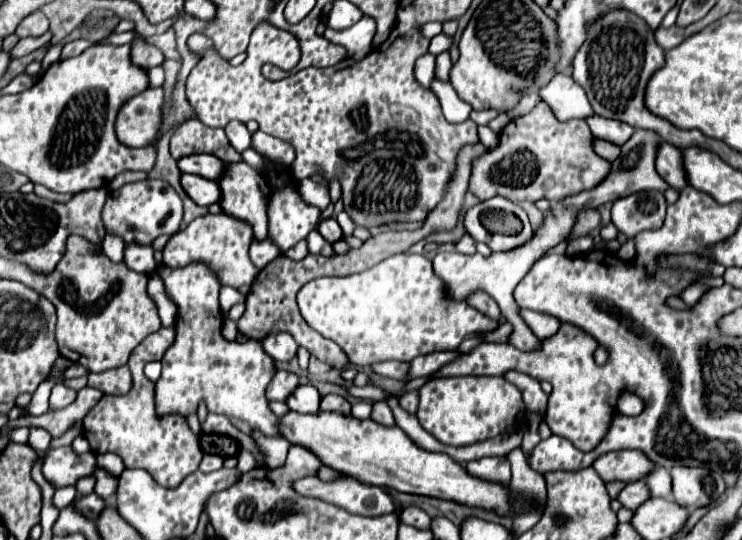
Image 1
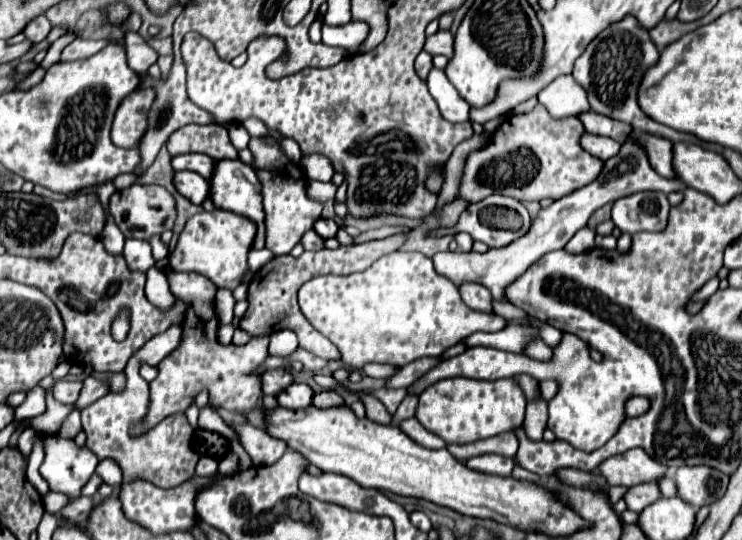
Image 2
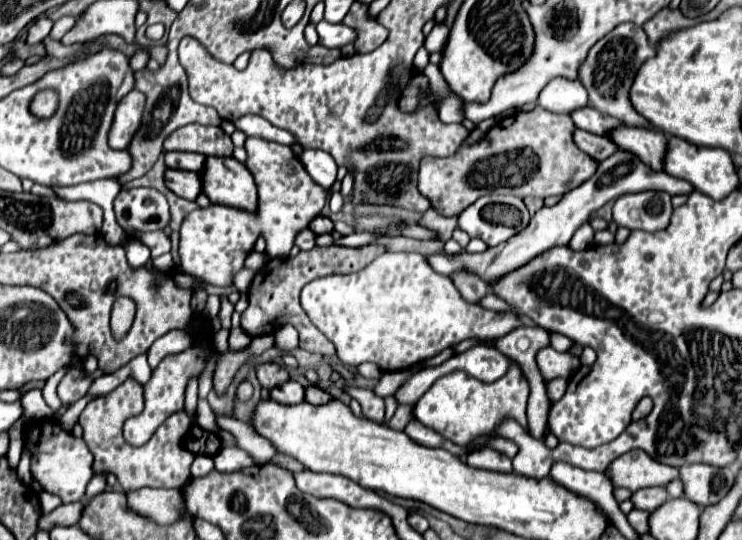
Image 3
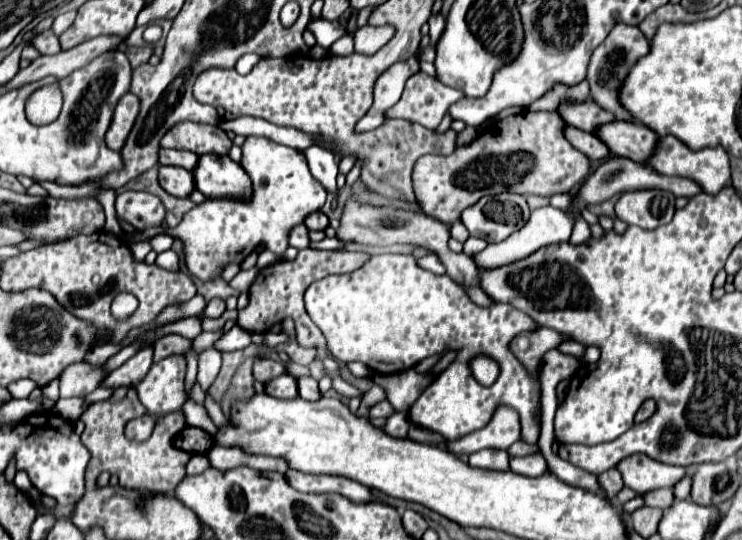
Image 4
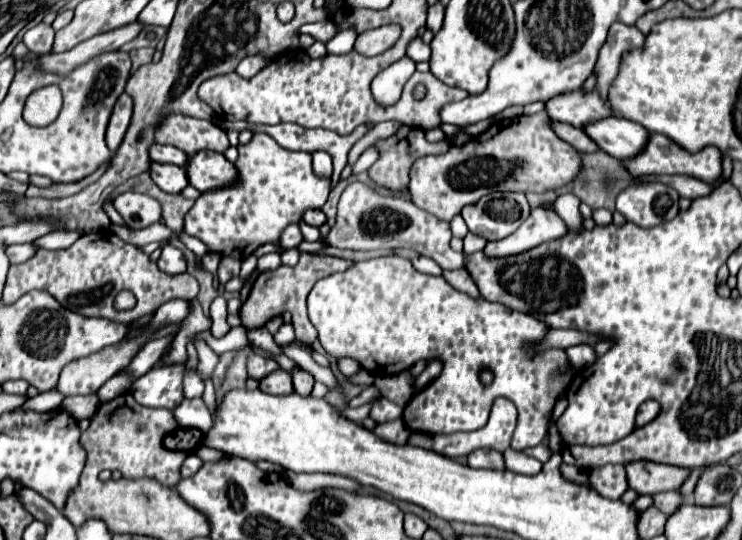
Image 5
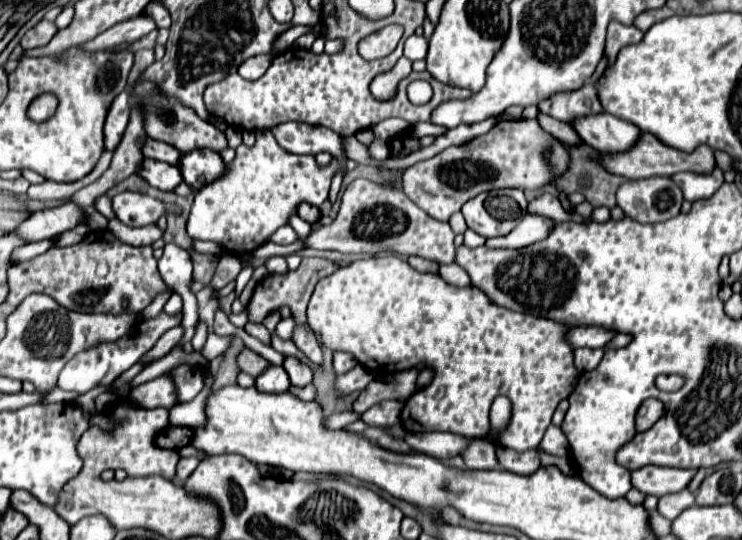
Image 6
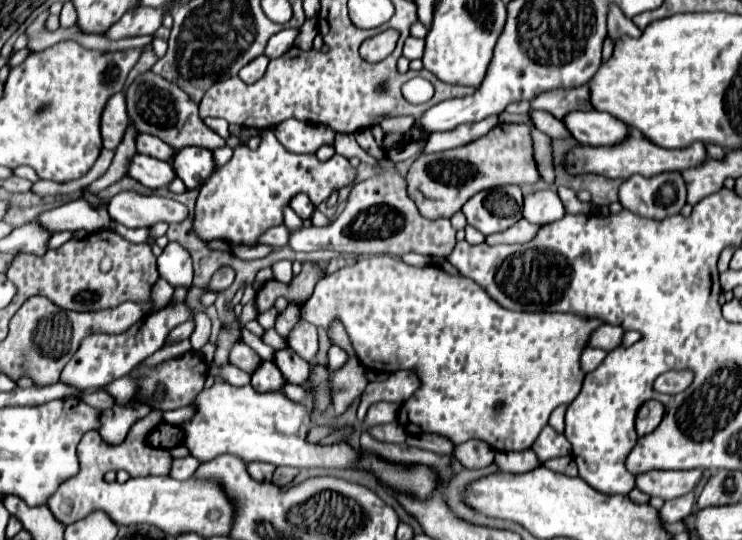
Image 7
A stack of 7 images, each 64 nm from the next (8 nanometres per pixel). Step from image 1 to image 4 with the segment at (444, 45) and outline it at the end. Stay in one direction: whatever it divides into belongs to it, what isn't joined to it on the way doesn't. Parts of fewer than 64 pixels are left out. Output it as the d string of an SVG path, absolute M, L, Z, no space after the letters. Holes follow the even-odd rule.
M432 16L432 18L428 20L428 24L430 24L430 46L436 48L442 32L444 32L444 28L446 28L446 22L444 22L442 16Z

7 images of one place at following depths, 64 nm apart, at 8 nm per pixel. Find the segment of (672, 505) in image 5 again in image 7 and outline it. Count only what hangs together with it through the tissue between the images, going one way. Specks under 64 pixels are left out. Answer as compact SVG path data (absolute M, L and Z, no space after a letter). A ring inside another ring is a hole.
M690 492L688 496L678 496L676 500L666 500L664 506L660 508L660 518L664 522L680 522L692 512L694 506L694 494Z

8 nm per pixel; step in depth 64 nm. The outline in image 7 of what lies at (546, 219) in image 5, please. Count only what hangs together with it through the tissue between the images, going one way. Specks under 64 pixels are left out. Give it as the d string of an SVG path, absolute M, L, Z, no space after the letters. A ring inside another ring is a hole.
M518 220L512 228L500 232L500 234L492 234L486 238L488 244L526 244L528 240L532 240L532 236L536 236L538 228L542 228L540 224L528 224L528 220Z

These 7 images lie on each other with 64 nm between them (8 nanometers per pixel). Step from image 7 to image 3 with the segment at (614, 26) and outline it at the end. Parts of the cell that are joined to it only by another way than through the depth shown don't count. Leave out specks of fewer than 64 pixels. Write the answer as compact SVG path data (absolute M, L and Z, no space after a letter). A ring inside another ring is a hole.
M624 22L616 26L612 32L608 32L604 38L600 38L590 48L584 64L580 64L580 76L578 76L578 80L584 82L584 88L588 90L588 100L592 108L618 118L626 126L652 128L648 120L642 120L642 116L632 108L630 88L640 66L654 54L656 54L656 48L648 42L648 36L644 36L644 30L632 22Z

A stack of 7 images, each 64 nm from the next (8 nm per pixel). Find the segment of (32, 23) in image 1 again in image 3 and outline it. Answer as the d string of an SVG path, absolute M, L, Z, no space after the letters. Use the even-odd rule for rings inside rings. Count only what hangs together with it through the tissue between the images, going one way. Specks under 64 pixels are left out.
M46 16L38 18L30 28L28 28L26 43L27 44L38 44L48 36L50 28L53 26L53 21L48 20Z

